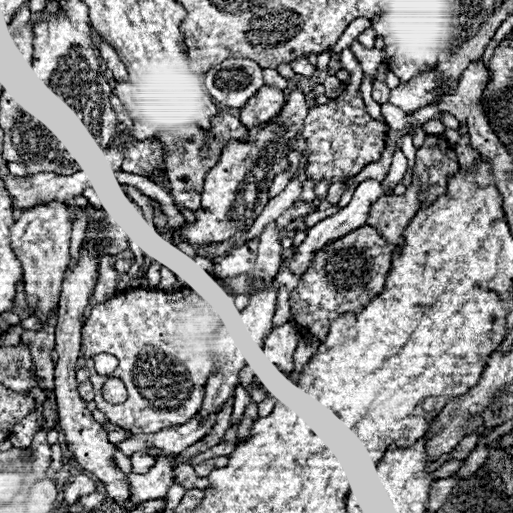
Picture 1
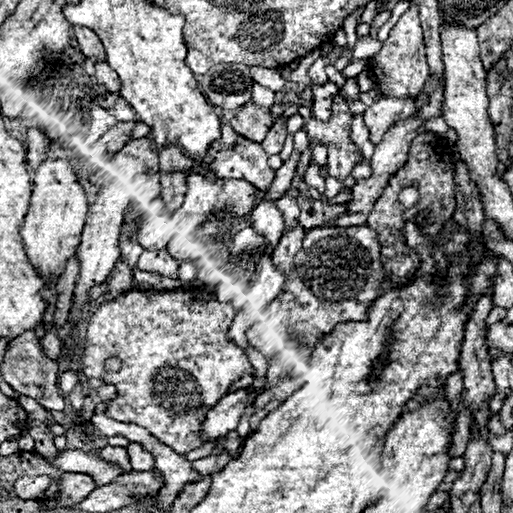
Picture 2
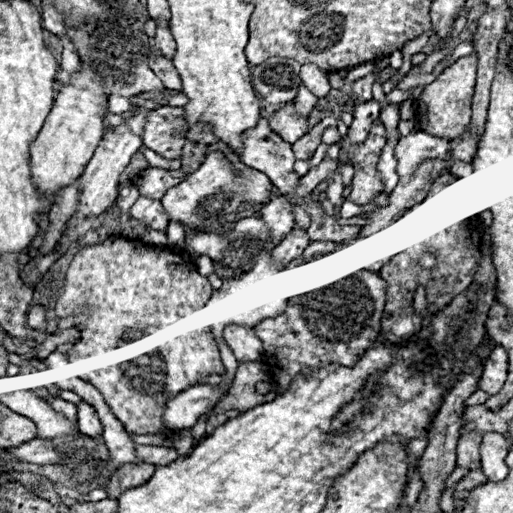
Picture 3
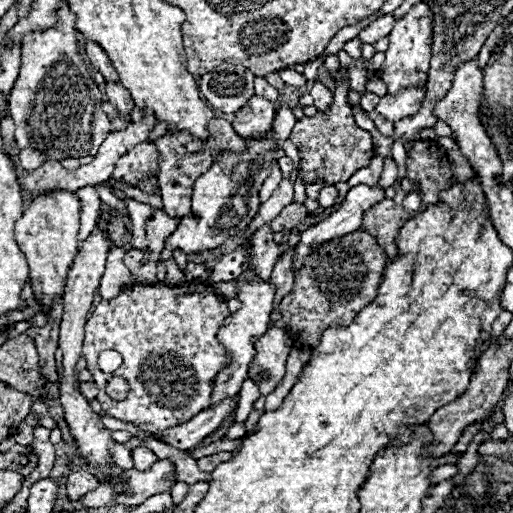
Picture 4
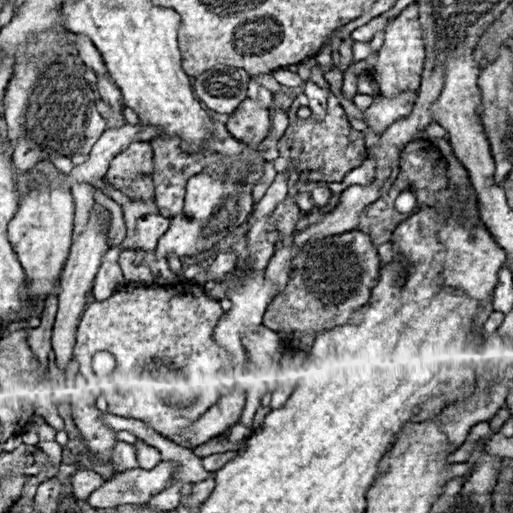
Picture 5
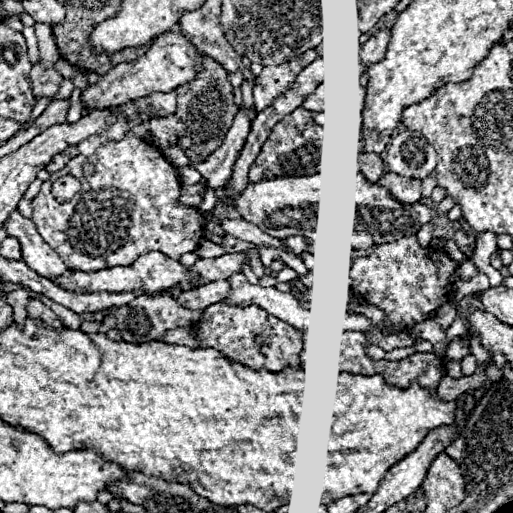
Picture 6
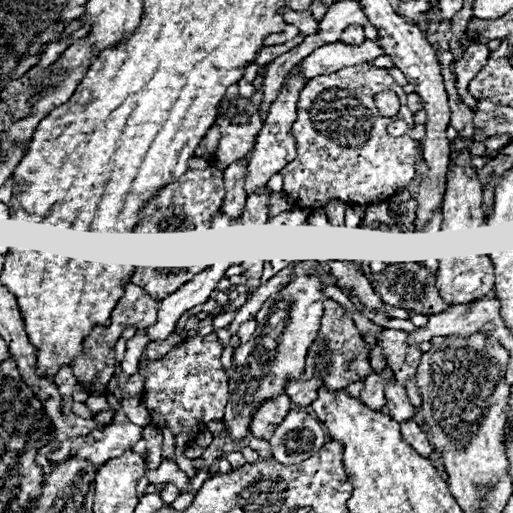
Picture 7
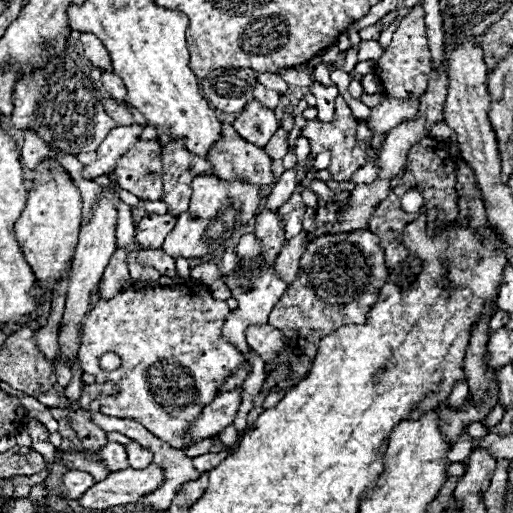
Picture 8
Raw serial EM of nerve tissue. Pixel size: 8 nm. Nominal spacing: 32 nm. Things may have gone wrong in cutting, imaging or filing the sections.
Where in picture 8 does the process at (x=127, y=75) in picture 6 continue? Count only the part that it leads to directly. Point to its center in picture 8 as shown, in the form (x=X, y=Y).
(x=48, y=231)

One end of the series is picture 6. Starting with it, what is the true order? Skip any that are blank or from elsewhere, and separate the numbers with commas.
6, 7, 1, 4, 5, 8, 2, 3

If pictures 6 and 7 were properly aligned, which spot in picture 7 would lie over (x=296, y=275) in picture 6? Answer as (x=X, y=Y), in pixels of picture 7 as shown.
(x=217, y=312)

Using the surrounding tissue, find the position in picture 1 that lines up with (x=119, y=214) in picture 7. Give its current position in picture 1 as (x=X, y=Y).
(x=402, y=284)

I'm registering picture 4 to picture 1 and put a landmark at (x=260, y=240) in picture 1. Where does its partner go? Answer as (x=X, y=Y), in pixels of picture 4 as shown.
(x=252, y=245)

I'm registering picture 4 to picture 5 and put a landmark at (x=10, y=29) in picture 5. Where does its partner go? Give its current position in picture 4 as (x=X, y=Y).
(x=17, y=28)

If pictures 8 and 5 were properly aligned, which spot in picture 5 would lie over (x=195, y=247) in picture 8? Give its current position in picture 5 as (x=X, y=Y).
(x=188, y=248)

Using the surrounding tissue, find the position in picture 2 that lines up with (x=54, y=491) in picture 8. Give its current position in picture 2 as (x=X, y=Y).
(x=57, y=495)

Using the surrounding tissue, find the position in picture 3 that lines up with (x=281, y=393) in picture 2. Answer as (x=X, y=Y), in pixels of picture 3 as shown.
(x=243, y=403)

